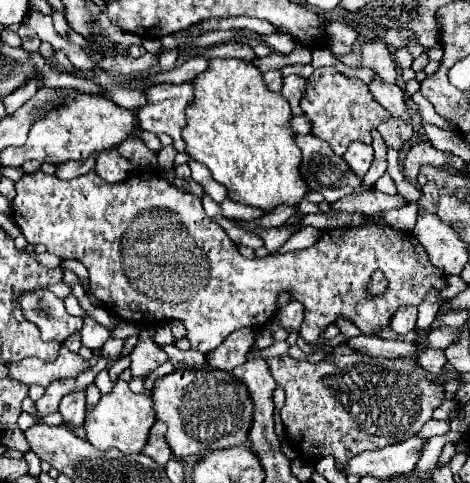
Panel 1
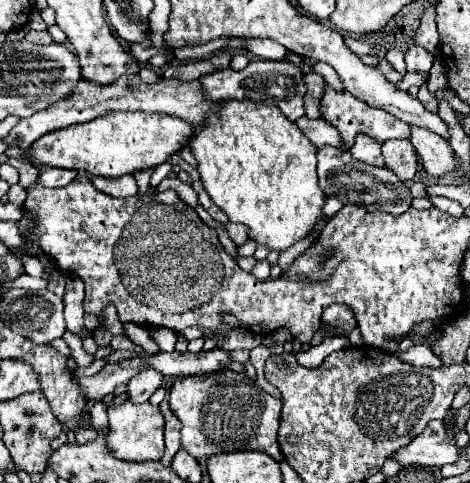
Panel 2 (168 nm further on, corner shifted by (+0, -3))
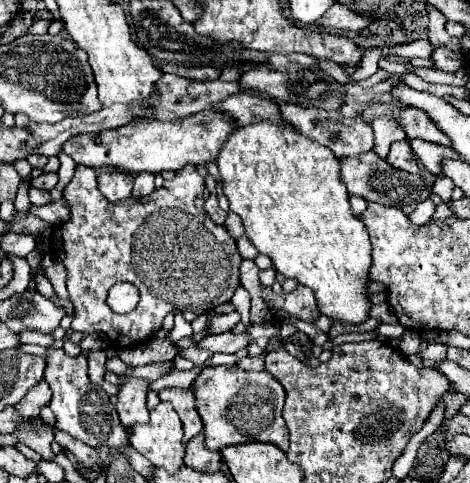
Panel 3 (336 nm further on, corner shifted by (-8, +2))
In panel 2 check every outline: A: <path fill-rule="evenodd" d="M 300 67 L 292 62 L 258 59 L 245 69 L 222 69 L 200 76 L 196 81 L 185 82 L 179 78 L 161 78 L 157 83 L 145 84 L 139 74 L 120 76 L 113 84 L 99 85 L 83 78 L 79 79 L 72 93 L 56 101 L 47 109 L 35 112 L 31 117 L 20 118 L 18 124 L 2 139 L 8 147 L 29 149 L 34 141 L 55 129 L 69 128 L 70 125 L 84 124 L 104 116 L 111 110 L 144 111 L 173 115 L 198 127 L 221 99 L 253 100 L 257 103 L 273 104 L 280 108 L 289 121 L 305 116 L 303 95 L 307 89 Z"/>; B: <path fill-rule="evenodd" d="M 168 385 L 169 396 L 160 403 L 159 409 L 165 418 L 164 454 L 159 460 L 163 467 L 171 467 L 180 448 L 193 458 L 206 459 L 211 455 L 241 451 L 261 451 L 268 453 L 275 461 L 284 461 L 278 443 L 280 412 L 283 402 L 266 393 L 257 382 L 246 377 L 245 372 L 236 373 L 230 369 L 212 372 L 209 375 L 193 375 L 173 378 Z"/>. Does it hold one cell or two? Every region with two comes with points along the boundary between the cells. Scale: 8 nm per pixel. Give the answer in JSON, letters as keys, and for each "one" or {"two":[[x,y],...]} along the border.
{"A":{"two":[[198,80],[200,92],[206,98],[217,101]]},"B":{"two":[[168,397],[169,408],[180,423],[179,445],[181,447]]}}

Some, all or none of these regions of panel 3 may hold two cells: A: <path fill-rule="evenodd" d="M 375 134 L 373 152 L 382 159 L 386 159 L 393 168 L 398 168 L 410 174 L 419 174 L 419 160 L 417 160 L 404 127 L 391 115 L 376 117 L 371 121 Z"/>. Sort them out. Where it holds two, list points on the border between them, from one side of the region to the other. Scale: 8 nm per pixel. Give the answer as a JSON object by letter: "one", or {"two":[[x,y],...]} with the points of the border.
{"A":{"two":[[406,139],[396,140],[388,148],[385,158]]}}

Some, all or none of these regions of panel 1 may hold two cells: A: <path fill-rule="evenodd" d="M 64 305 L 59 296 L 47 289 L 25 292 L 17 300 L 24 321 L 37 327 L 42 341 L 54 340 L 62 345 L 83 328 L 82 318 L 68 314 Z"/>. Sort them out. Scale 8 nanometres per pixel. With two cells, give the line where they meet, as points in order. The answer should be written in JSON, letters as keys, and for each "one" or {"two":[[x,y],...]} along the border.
{"A":"one"}

